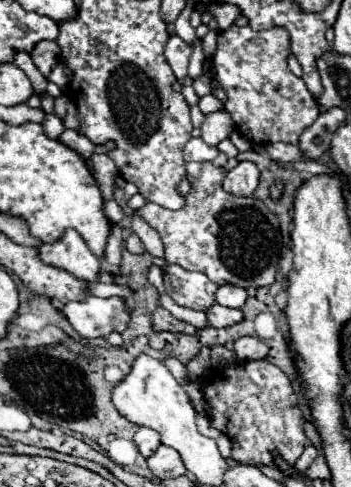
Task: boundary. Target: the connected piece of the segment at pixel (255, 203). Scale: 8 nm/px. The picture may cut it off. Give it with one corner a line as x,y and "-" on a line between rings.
189,162
186,164
185,178
192,181
189,193
185,195
185,206
177,212
167,210
159,204
147,202
143,208
139,208
135,214
139,214
151,228
155,228
165,244
165,260
169,264
179,264
185,270
203,272
213,282
221,284
233,284
241,288
261,288
271,286
275,282
277,264
281,260
283,242
279,232
277,218
263,206
261,200
255,198
239,198
233,194
223,192
221,180
225,176
225,168
215,168
211,162

